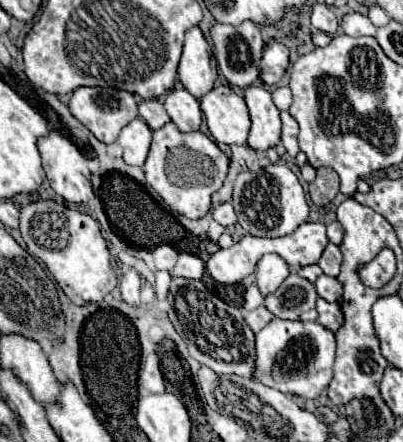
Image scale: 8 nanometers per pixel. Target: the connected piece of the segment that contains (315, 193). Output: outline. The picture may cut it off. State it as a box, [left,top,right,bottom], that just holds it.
[308,168,340,206]

